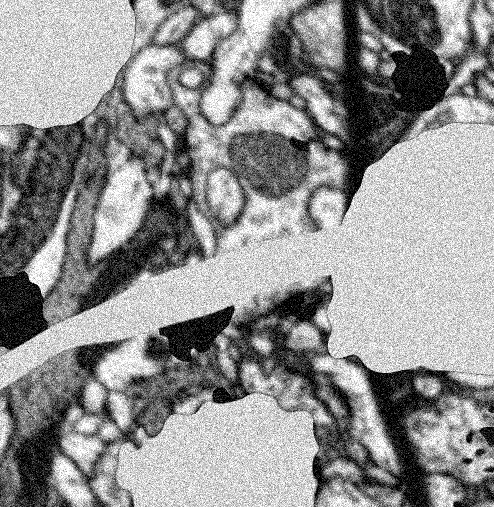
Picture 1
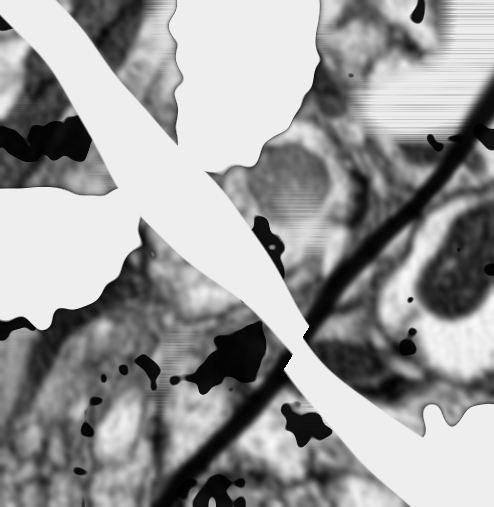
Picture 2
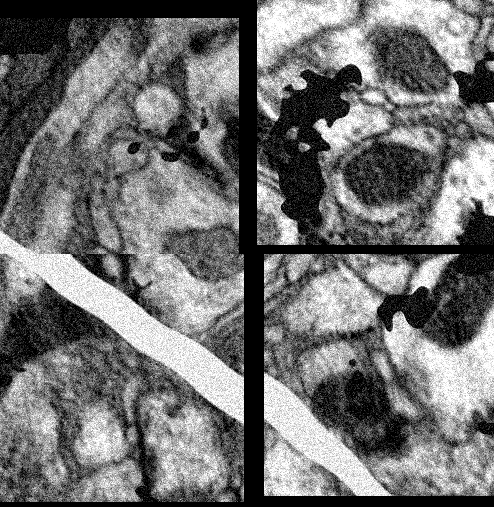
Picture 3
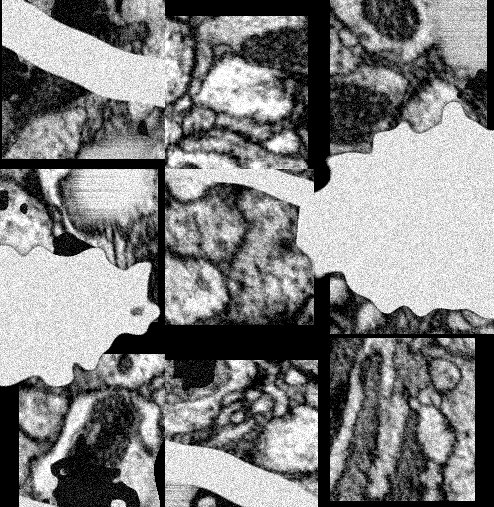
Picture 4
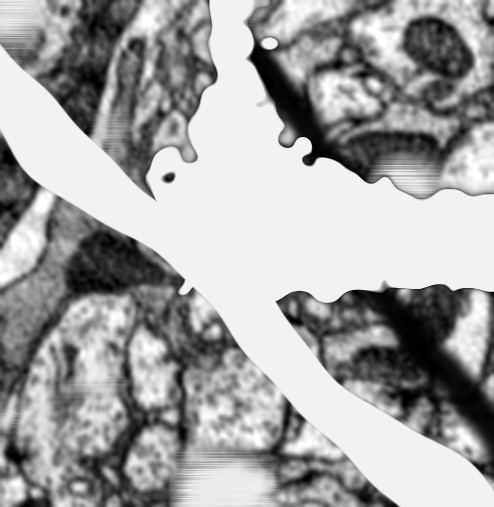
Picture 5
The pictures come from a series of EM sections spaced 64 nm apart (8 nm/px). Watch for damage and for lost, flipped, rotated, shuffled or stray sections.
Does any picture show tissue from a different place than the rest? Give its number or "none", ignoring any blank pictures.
none

